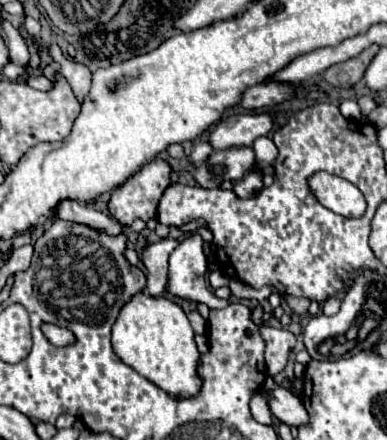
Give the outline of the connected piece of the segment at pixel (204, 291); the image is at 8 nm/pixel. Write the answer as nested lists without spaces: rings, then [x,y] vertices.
[[[199,234],[187,236],[169,256],[169,294],[183,300],[195,300],[209,308],[225,308],[229,302],[215,296],[205,284],[207,258]]]

